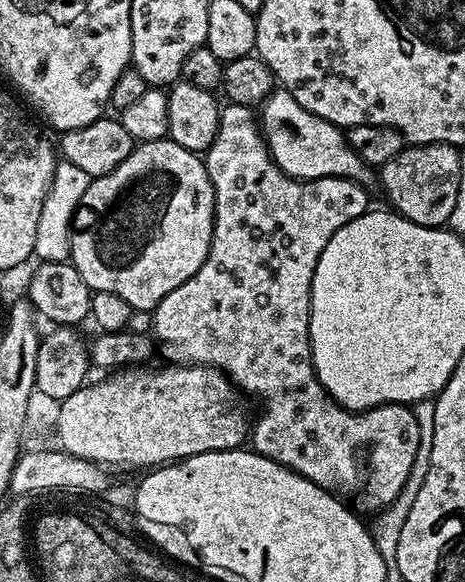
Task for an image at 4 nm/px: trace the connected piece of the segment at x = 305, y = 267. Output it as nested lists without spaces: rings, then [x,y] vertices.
[[[225,103],[220,110],[220,125],[218,126],[218,134],[214,134],[214,142],[208,148],[207,152],[203,153],[202,159],[206,170],[210,174],[210,182],[214,186],[214,234],[212,235],[212,241],[210,242],[210,254],[206,254],[206,262],[202,262],[202,266],[198,270],[198,274],[194,274],[186,282],[182,282],[182,286],[178,286],[178,290],[170,290],[170,294],[166,294],[166,298],[162,298],[162,302],[158,302],[158,306],[152,312],[152,329],[155,339],[164,343],[164,356],[165,361],[171,362],[176,366],[187,366],[189,364],[203,364],[206,368],[216,368],[219,372],[223,372],[237,389],[241,393],[249,392],[252,396],[257,396],[260,399],[260,417],[255,417],[254,423],[250,428],[250,448],[251,451],[262,454],[266,458],[270,458],[274,462],[278,462],[282,466],[289,468],[291,472],[297,472],[300,476],[305,476],[310,482],[314,482],[318,486],[322,486],[327,492],[331,492],[341,498],[349,498],[348,496],[356,496],[355,507],[359,509],[361,513],[364,512],[376,512],[379,508],[384,508],[387,504],[392,504],[400,496],[400,491],[408,484],[408,479],[412,476],[412,467],[416,464],[416,459],[421,459],[422,448],[420,452],[420,420],[415,416],[413,409],[407,404],[381,404],[378,408],[371,408],[365,412],[348,412],[341,404],[331,400],[328,396],[328,391],[320,385],[318,378],[316,377],[316,371],[312,365],[312,351],[310,350],[310,342],[308,341],[308,327],[310,326],[310,294],[312,293],[312,279],[314,278],[314,266],[318,266],[318,258],[322,258],[322,250],[326,250],[326,242],[330,242],[330,238],[334,238],[334,234],[337,230],[342,230],[342,226],[346,226],[346,222],[354,222],[354,218],[358,218],[362,213],[369,211],[370,204],[368,204],[368,191],[369,189],[365,185],[356,183],[355,180],[347,180],[346,178],[338,178],[337,176],[331,176],[330,178],[318,178],[317,180],[296,180],[292,176],[288,176],[283,172],[279,166],[276,165],[276,161],[272,159],[272,153],[268,147],[267,139],[258,127],[258,116],[255,111],[249,105],[246,104],[230,104]]]

